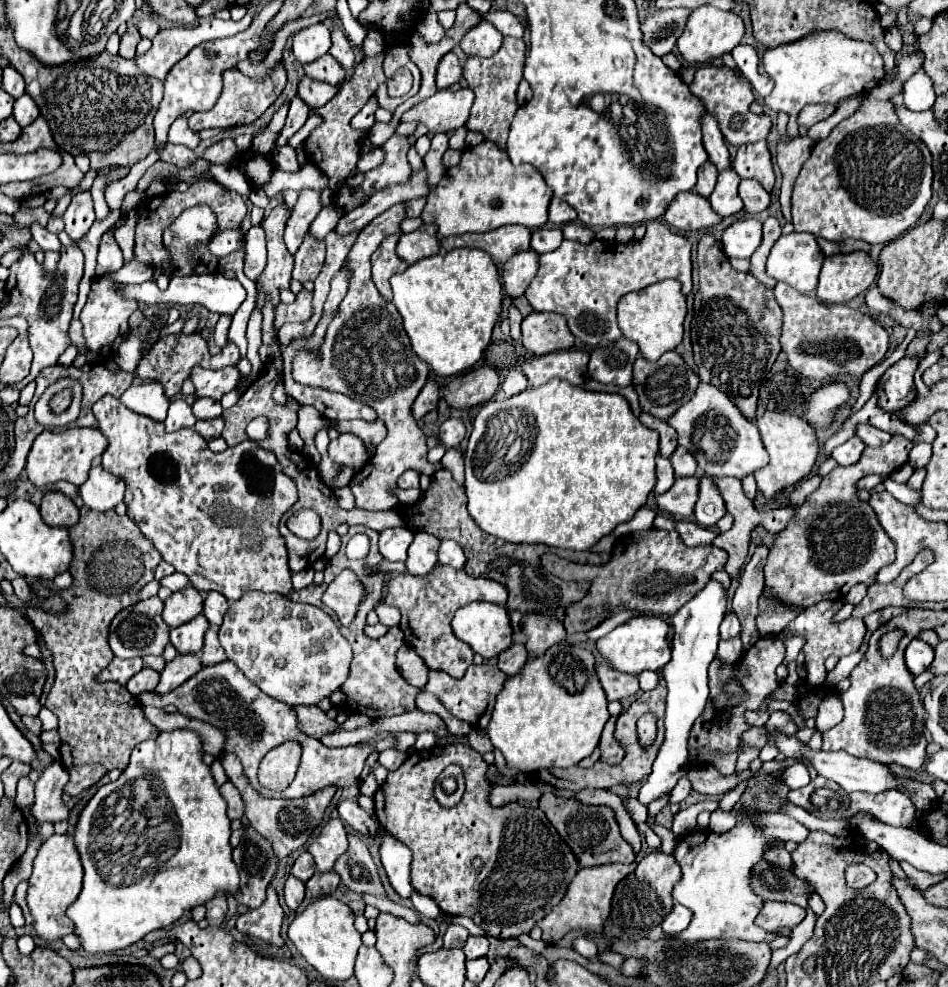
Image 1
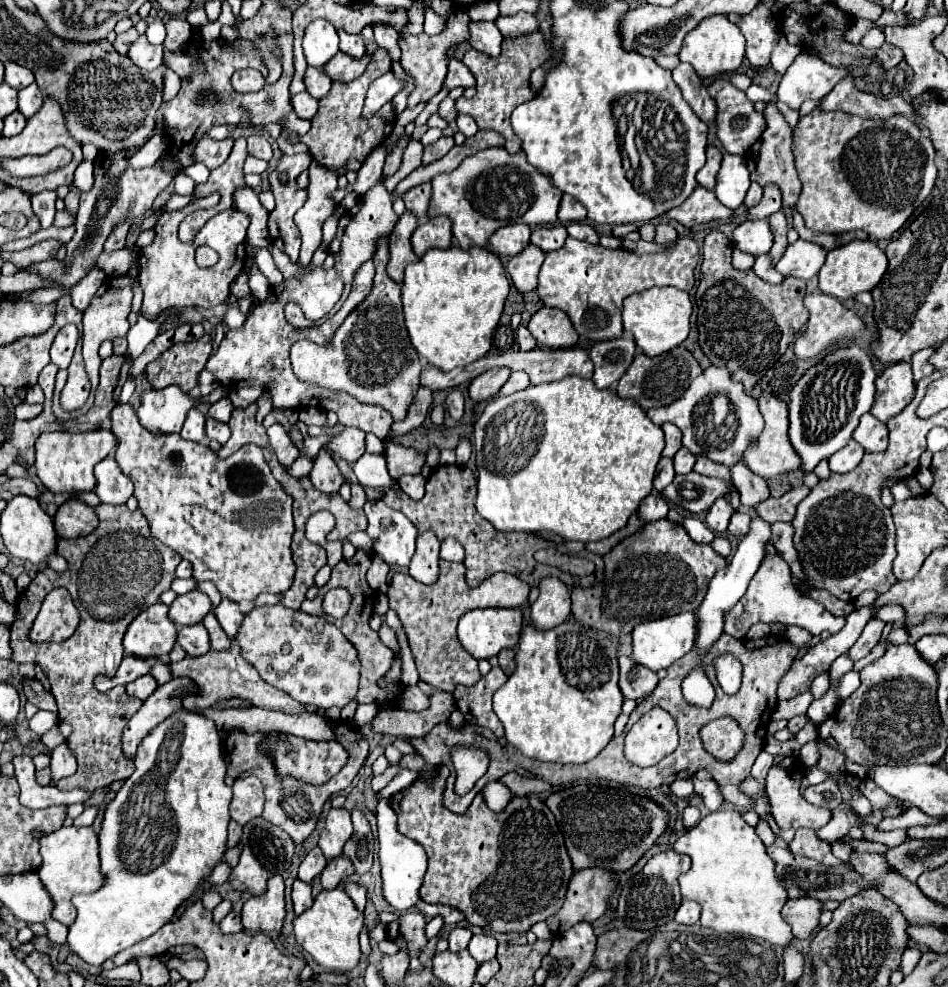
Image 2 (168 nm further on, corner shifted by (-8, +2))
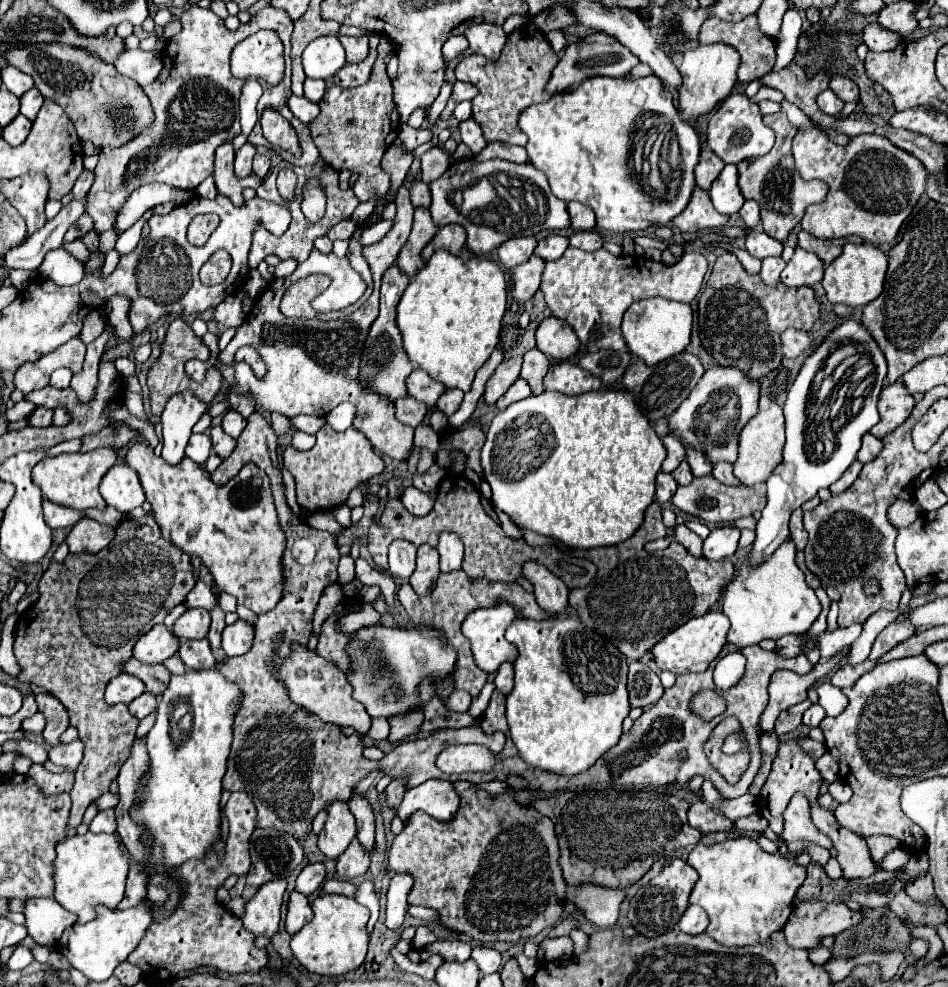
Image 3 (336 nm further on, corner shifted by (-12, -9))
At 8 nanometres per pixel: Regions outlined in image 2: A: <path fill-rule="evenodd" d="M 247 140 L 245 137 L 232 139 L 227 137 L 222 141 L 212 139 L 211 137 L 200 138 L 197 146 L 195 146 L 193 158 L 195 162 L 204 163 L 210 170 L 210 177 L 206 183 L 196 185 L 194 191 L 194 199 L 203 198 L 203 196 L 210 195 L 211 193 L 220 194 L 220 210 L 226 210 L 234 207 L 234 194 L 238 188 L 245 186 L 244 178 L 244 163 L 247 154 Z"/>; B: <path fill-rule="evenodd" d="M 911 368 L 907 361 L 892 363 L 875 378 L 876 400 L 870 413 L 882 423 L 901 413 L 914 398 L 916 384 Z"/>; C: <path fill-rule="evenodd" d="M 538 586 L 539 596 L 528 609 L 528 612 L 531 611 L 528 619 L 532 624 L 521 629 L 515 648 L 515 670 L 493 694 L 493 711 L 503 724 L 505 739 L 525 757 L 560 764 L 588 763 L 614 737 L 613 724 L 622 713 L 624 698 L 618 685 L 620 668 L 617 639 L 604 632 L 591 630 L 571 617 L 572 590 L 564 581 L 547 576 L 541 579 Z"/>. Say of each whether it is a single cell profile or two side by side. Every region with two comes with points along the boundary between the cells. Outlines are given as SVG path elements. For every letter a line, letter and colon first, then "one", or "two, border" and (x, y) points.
A: two, border (234, 140), (228, 157), (216, 168), (210, 170)
B: one
C: two, border (570, 617), (548, 629), (538, 629), (532, 624)

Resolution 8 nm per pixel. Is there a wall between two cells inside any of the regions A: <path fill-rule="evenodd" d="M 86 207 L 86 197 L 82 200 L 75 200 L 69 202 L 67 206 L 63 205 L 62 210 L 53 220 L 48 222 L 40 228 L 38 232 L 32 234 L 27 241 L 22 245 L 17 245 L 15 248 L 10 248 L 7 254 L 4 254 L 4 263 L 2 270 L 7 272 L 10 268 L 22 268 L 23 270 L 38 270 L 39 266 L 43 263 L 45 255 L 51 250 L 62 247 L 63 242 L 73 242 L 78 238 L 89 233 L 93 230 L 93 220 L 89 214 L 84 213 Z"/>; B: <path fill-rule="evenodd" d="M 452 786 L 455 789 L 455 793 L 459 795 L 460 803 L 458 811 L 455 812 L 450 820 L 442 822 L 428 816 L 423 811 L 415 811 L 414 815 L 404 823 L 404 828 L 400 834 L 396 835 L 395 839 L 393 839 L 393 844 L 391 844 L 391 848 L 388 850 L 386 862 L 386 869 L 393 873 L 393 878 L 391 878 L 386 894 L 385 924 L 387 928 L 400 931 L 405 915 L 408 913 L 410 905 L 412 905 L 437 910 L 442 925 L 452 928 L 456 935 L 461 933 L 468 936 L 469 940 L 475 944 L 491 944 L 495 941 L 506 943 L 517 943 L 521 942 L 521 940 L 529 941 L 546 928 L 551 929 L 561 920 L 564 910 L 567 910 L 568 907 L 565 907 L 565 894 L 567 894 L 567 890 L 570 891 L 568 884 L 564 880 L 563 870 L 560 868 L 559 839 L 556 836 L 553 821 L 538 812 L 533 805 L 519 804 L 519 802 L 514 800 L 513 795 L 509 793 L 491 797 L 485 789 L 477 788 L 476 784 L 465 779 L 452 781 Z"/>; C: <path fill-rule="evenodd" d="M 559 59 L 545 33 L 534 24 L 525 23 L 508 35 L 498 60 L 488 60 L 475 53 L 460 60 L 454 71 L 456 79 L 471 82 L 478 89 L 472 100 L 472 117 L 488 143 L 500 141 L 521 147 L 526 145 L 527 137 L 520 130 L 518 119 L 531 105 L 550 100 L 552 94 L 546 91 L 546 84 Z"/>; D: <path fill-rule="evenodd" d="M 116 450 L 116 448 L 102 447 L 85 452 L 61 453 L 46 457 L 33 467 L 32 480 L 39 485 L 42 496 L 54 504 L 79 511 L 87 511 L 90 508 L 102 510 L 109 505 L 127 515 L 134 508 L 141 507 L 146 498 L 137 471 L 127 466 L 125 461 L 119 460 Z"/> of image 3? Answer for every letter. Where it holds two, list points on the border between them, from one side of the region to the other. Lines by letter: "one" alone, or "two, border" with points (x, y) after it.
A: two, border (84, 213), (66, 231), (63, 236), (64, 241)
B: two, border (393, 874), (398, 871), (406, 871), (413, 880), (407, 896), (409, 905)
C: one
D: two, border (119, 460), (102, 476), (98, 485), (99, 493), (107, 505)

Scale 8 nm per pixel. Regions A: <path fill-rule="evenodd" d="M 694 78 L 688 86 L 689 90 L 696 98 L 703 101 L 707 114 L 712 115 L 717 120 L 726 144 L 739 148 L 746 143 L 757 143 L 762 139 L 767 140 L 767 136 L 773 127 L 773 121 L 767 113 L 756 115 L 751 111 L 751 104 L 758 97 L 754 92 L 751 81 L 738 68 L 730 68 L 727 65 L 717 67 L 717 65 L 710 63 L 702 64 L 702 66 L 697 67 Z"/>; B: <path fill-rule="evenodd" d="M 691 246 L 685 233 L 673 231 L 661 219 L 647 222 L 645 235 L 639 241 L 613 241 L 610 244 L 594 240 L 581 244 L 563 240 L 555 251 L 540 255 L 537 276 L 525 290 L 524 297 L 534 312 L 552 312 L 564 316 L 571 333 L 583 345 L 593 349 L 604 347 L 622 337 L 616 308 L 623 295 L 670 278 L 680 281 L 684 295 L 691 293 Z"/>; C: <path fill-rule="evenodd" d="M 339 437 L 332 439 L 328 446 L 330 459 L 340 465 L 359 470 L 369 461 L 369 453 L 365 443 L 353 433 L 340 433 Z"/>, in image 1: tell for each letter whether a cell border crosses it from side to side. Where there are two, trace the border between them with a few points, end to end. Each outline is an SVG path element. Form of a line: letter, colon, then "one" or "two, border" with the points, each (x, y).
A: one
B: one
C: one

